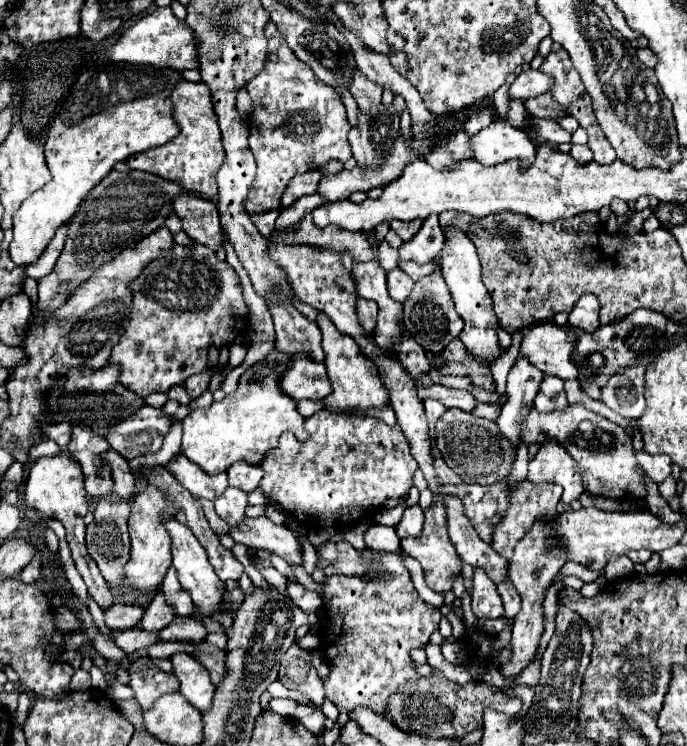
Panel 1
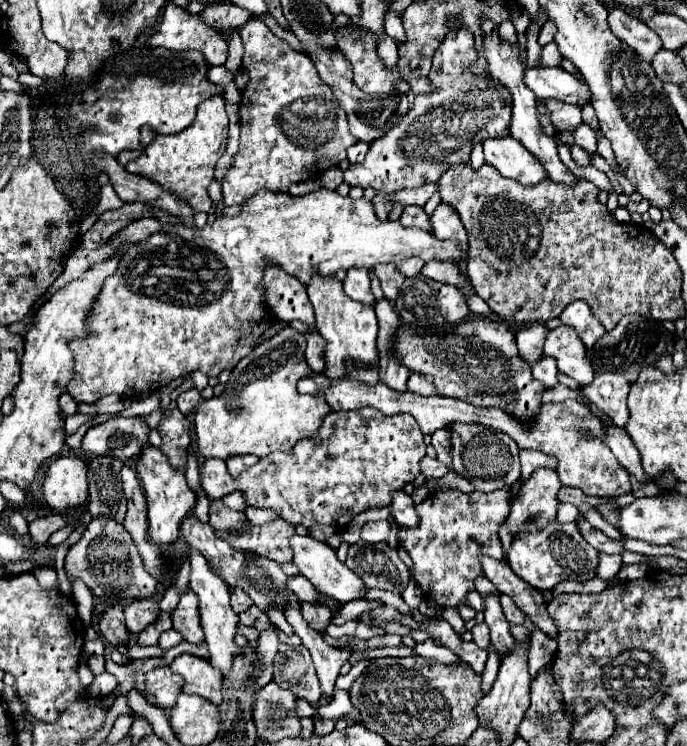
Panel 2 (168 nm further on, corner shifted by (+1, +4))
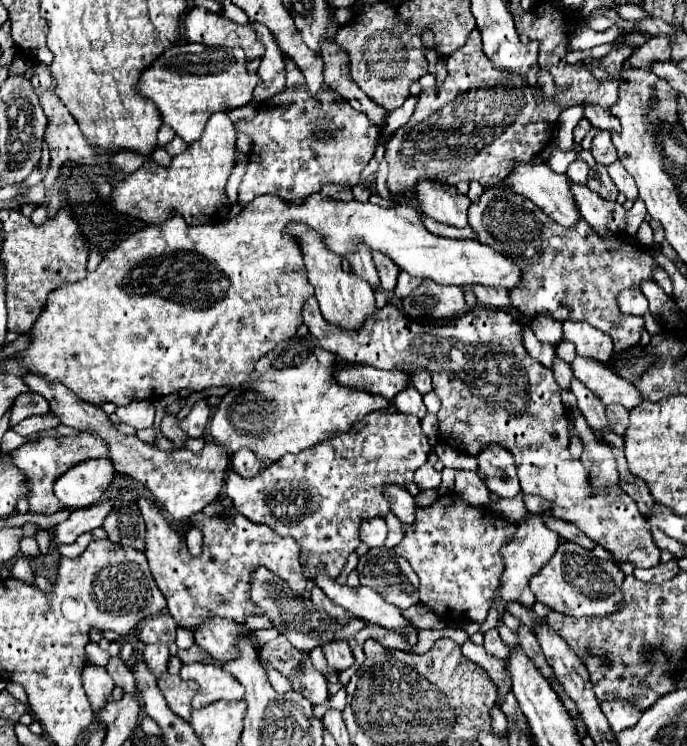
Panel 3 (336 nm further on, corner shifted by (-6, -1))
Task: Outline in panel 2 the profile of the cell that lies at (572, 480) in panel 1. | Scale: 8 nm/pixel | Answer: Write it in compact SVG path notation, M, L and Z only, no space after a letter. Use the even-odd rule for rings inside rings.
M537 469L531 479L523 483L517 499L511 505L511 513L507 517L511 535L515 535L515 529L519 529L523 521L535 521L535 525L547 525L547 521L553 521L559 507L559 489L561 481L557 477L557 471Z

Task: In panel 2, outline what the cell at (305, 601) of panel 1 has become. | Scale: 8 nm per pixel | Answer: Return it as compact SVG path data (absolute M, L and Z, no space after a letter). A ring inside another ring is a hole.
M301 603L301 611L303 611L303 619L307 619L307 623L311 625L311 629L325 633L325 629L329 627L333 613L329 607L325 605L309 605L309 603Z

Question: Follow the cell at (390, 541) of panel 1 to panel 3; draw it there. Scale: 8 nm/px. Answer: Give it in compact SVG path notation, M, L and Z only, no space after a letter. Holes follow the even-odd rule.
M384 518L366 520L360 526L360 538L362 538L364 544L368 544L368 548L372 548L372 546L384 546L386 534L388 534L388 528L386 528Z

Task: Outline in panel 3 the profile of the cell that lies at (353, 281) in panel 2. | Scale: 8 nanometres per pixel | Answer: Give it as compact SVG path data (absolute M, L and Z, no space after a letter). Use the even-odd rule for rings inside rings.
M358 250L358 254L354 254L354 258L348 258L350 262L350 268L352 268L352 274L356 274L358 278L366 280L374 290L380 286L380 278L378 278L378 272L374 268L374 262L372 262L372 254L368 250Z

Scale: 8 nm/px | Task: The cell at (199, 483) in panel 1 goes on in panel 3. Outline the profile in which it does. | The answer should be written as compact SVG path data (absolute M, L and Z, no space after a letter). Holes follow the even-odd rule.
M372 412L364 416L360 422L356 422L346 434L320 442L318 446L310 446L298 454L286 454L254 478L242 478L232 470L226 470L224 492L242 516L246 516L252 522L272 526L278 536L292 536L298 542L300 550L310 554L310 568L304 568L306 578L316 576L318 564L326 566L330 578L338 578L348 554L358 546L356 526L360 528L364 520L378 516L384 518L390 512L390 504L384 498L384 484L396 482L398 486L406 486L406 482L414 480L416 468L426 462L428 452L430 444L416 416L408 416L402 412Z

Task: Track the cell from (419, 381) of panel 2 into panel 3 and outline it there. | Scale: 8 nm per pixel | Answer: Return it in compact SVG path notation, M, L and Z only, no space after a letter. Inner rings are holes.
M414 370L412 376L412 384L420 394L428 394L432 390L432 382L430 382L430 374L426 374L426 370Z

